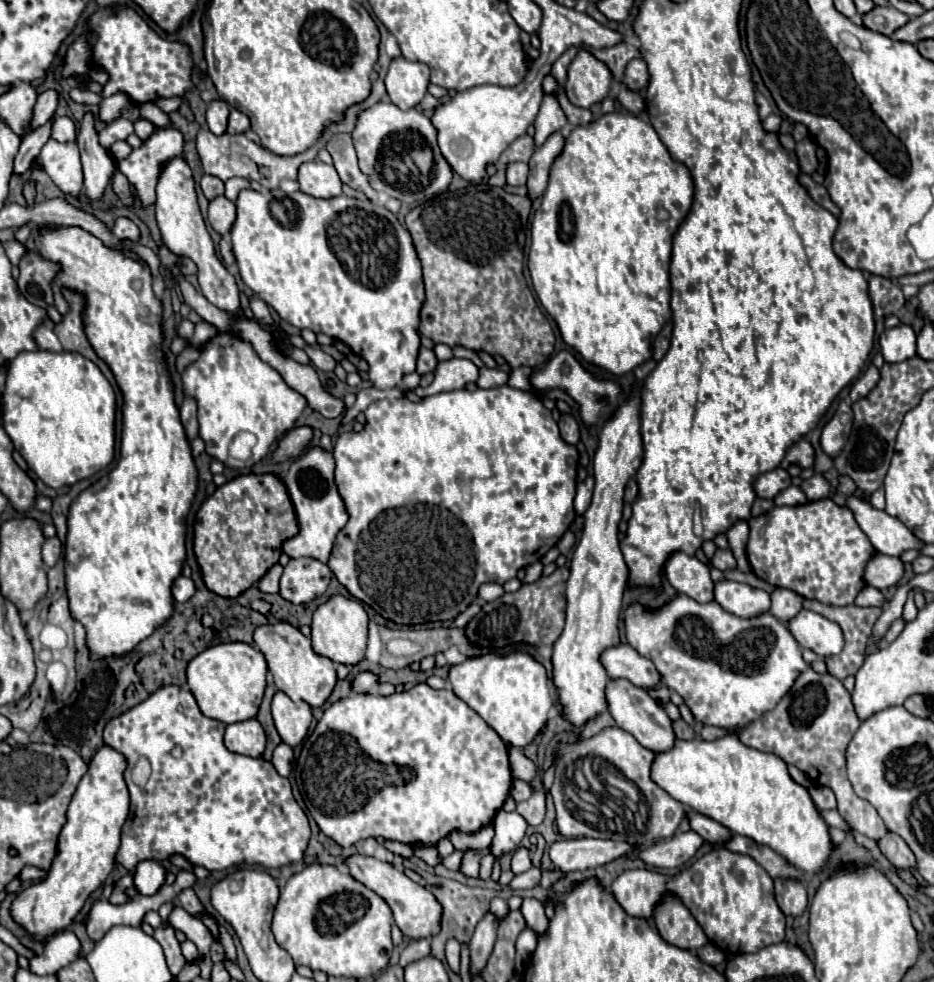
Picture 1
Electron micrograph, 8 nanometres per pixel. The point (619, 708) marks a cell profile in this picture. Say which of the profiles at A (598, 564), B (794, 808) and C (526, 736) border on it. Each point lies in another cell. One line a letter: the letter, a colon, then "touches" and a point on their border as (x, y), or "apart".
A: touches (605, 695)
B: touches (668, 750)
C: apart

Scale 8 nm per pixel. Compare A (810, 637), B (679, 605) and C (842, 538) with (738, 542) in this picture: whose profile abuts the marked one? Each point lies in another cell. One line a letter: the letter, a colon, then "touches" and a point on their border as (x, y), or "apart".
A: apart
B: apart
C: touches (745, 546)

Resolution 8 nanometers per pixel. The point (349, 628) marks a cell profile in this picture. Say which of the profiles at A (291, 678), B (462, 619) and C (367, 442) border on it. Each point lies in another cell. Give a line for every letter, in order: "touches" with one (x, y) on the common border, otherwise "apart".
A: touches (319, 654)
B: apart
C: touches (359, 601)

